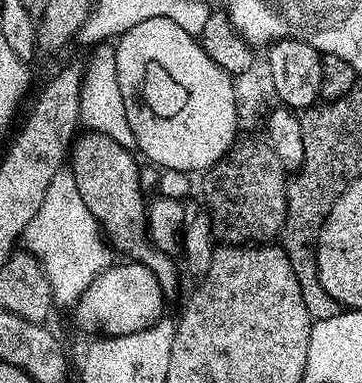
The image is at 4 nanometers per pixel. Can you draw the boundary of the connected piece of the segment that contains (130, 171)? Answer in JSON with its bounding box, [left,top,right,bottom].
[68,131,178,299]

